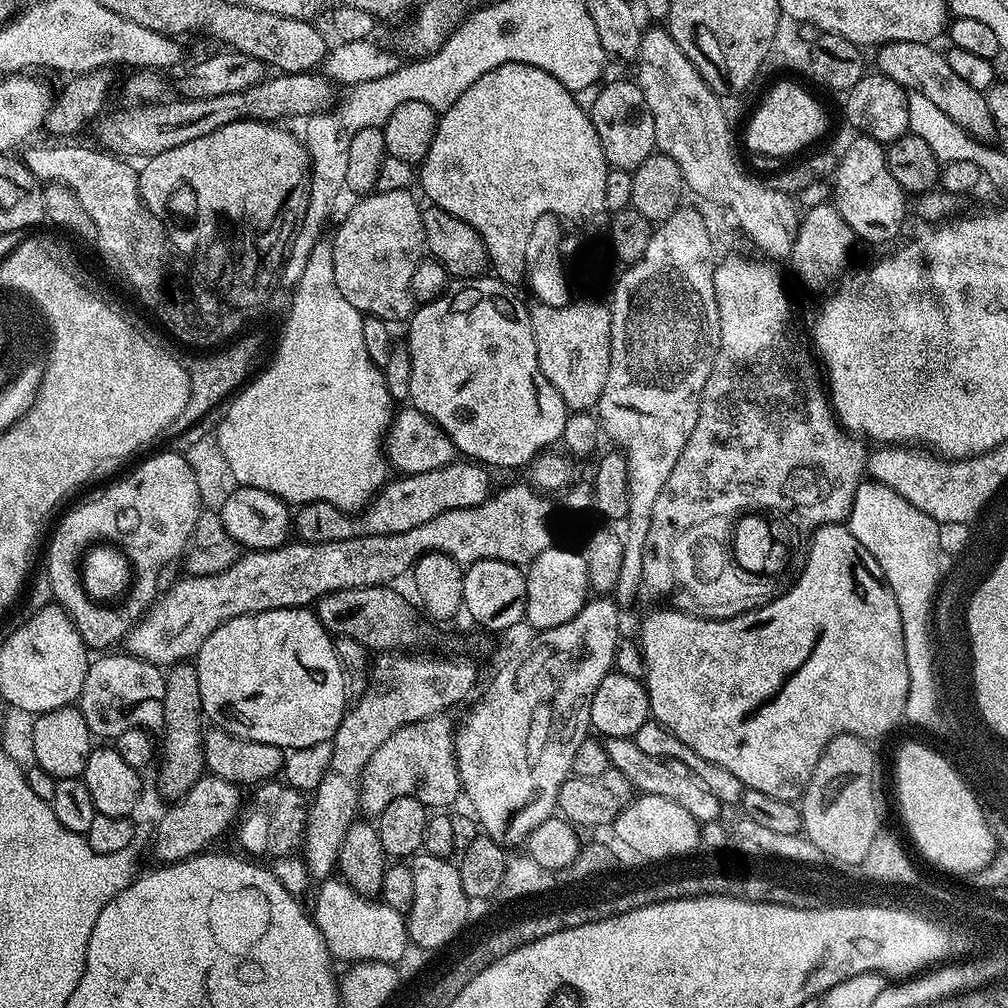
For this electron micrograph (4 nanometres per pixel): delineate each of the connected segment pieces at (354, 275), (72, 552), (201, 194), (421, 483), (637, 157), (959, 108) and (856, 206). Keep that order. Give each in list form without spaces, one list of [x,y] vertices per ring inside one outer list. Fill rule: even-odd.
[[[407,188],[376,190],[357,199],[360,201],[349,210],[336,237],[331,237],[334,282],[338,290],[342,290],[342,298],[364,316],[376,316],[385,322],[404,322],[414,311],[414,266],[418,266],[426,245],[420,217],[422,208],[416,205],[412,194]]]
[[[160,452],[149,460],[144,460],[129,476],[121,478],[117,484],[107,485],[103,489],[104,499],[96,499],[96,504],[88,504],[88,508],[80,508],[80,512],[74,512],[69,507],[72,516],[64,512],[68,520],[60,516],[57,528],[52,532],[52,541],[48,544],[48,567],[46,573],[50,580],[50,588],[53,591],[53,601],[64,609],[66,615],[72,619],[72,623],[79,626],[80,634],[84,637],[85,645],[97,644],[100,650],[104,650],[107,644],[115,640],[123,641],[126,636],[126,624],[118,611],[112,609],[104,602],[94,602],[86,594],[82,581],[82,557],[89,548],[107,542],[123,552],[130,565],[134,584],[144,592],[152,592],[156,583],[160,580],[160,568],[164,568],[172,559],[179,557],[188,546],[188,540],[194,530],[194,522],[198,522],[202,511],[199,498],[198,485],[194,480],[194,472],[188,464],[184,454],[179,452]]]
[[[232,118],[228,124],[225,124],[218,130],[214,130],[210,134],[202,134],[198,138],[194,138],[190,142],[182,142],[182,146],[174,146],[170,150],[160,152],[156,156],[147,157],[143,161],[144,169],[139,169],[139,193],[144,201],[145,207],[157,214],[167,213],[170,202],[176,199],[176,208],[180,208],[184,204],[189,204],[192,200],[196,200],[196,205],[204,211],[205,214],[243,214],[250,217],[251,220],[272,220],[272,216],[277,216],[279,212],[284,212],[286,206],[284,203],[295,194],[296,191],[307,189],[310,183],[310,161],[308,159],[308,150],[304,147],[299,139],[296,140],[290,133],[276,122],[265,122],[263,120],[250,120],[247,118]]]
[[[453,462],[438,470],[426,470],[413,476],[401,475],[400,480],[389,479],[376,493],[374,499],[356,515],[349,515],[341,508],[336,508],[325,500],[311,500],[295,509],[291,531],[297,541],[305,544],[325,544],[354,540],[357,536],[385,536],[414,530],[438,514],[450,510],[473,508],[493,495],[492,480],[488,477],[489,469],[479,462]]]
[[[617,78],[605,83],[600,89],[590,115],[594,130],[602,142],[602,154],[608,159],[609,168],[634,170],[657,151],[657,146],[650,106],[646,106],[646,98],[642,98],[639,84],[626,79]]]
[[[892,42],[877,47],[875,68],[892,82],[897,82],[905,91],[921,91],[928,100],[940,108],[948,118],[952,119],[963,131],[979,141],[992,140],[996,125],[990,114],[987,97],[955,74],[951,69],[947,55],[938,51],[931,43]]]
[[[863,134],[853,135],[853,140],[844,148],[844,153],[839,153],[838,163],[834,173],[834,203],[842,218],[851,226],[853,233],[872,244],[880,244],[891,236],[900,232],[904,224],[904,200],[906,193],[900,189],[898,182],[894,182],[894,174],[890,174],[888,154],[885,145],[871,136]]]

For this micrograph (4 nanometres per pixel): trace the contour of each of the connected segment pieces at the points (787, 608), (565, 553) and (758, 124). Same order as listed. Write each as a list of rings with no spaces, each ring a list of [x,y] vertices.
[[[823,524],[812,532],[810,542],[812,545],[808,548],[808,561],[805,562],[800,577],[793,582],[792,589],[781,596],[773,595],[750,612],[742,612],[739,616],[731,616],[725,620],[710,620],[699,614],[663,606],[664,608],[646,613],[640,624],[640,652],[644,655],[642,683],[648,690],[648,711],[651,719],[657,720],[663,728],[670,729],[698,756],[730,770],[730,774],[741,780],[745,788],[762,790],[762,794],[791,801],[803,797],[804,788],[814,774],[814,766],[818,766],[818,758],[835,736],[884,736],[903,718],[904,707],[909,707],[910,704],[910,678],[902,638],[902,614],[898,610],[894,594],[874,567],[866,546],[862,546],[844,524]]]
[[[550,547],[527,565],[528,601],[524,615],[527,623],[532,623],[536,630],[562,626],[562,622],[570,622],[570,618],[574,618],[574,614],[578,614],[578,610],[582,610],[590,599],[584,556],[571,552],[576,550],[568,548]]]
[[[776,84],[749,118],[744,140],[749,150],[760,156],[792,156],[810,147],[823,134],[827,124],[823,106],[806,89],[796,84]]]

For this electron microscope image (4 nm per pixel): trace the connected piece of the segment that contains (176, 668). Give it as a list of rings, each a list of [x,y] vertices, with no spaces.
[[[181,662],[171,665],[164,672],[164,750],[162,762],[158,772],[158,790],[166,797],[166,800],[177,800],[192,788],[192,784],[203,775],[204,772],[204,734],[206,724],[200,721],[202,709],[200,707],[200,691],[198,690],[198,674],[196,665],[192,662]]]

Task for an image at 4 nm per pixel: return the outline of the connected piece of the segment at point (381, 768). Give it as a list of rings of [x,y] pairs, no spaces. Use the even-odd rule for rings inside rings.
[[[448,714],[427,716],[400,728],[374,754],[362,770],[358,781],[358,808],[365,817],[376,818],[394,798],[413,796],[429,810],[444,810],[462,792],[460,771],[456,765],[456,734],[454,720]]]

